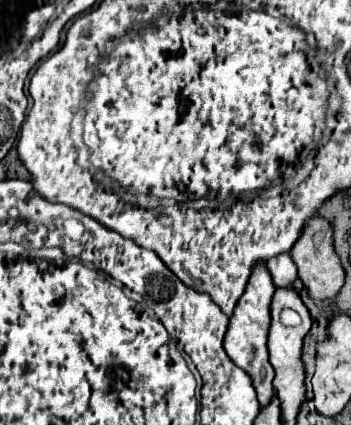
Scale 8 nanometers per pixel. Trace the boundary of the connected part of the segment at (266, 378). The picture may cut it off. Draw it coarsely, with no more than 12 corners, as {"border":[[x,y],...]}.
{"border":[[256,262],[224,338],[246,370],[260,406],[274,394],[268,360],[270,302],[276,286]]}

